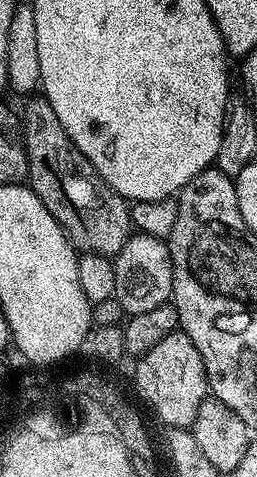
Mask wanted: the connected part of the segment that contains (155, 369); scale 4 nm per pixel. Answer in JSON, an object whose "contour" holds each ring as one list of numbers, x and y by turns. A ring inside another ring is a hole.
{"contour":[[174,332,163,336,155,348,136,359,137,371,133,378,137,381,137,390,145,397,145,402,166,422,169,428,189,428,199,412,199,404,207,396,209,382,205,378,203,360,199,348,191,344,191,336]]}

